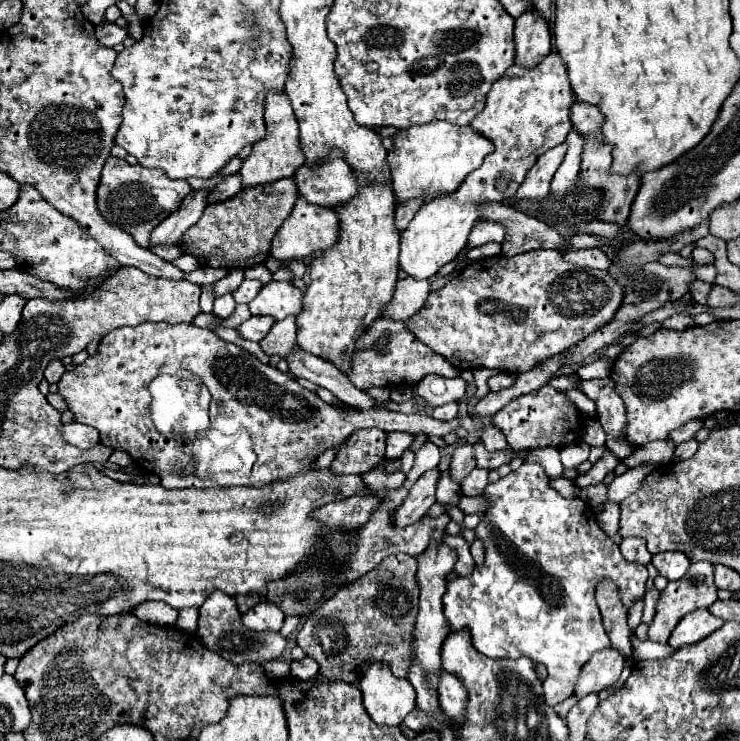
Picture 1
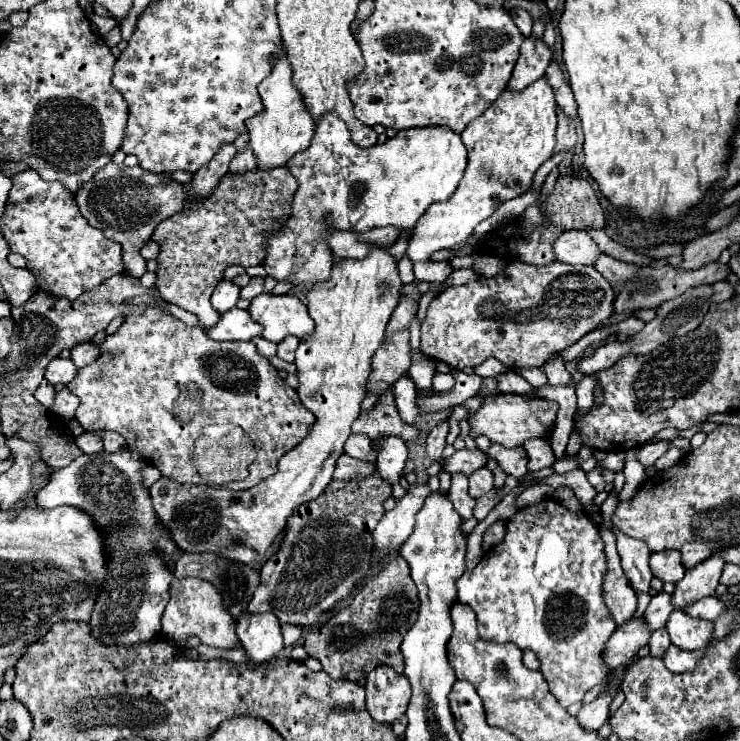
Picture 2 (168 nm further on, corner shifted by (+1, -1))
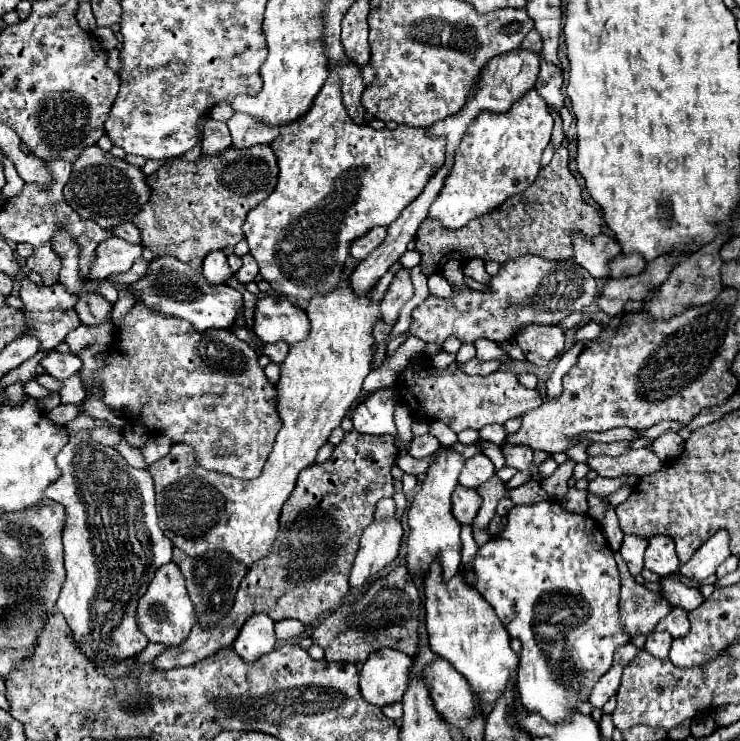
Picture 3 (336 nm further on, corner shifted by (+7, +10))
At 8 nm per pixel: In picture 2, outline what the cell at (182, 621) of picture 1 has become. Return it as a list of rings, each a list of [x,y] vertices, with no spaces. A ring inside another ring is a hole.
[[[130,449],[80,455],[68,467],[54,471],[50,483],[36,495],[38,505],[46,509],[50,509],[50,501],[52,507],[74,505],[84,509],[106,535],[110,555],[108,577],[90,619],[92,633],[102,639],[102,643],[134,645],[152,639],[160,631],[160,619],[170,601],[172,567],[166,567],[154,551],[158,539],[158,533],[152,531],[156,511],[148,489],[140,483],[142,465],[142,457]]]

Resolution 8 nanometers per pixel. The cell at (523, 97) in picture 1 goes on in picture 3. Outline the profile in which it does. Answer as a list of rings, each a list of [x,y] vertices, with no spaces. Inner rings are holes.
[[[536,90],[518,100],[510,112],[482,112],[464,134],[458,146],[452,172],[430,208],[430,218],[440,220],[446,228],[462,228],[470,220],[496,210],[510,196],[524,192],[540,172],[540,158],[552,136],[554,118]]]

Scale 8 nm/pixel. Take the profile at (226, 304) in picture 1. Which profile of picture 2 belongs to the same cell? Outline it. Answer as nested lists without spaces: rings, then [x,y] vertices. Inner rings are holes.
[[[220,281],[218,287],[214,289],[212,293],[212,307],[218,311],[218,313],[226,313],[230,311],[232,307],[236,307],[238,303],[238,293],[240,289],[230,283],[230,281]]]

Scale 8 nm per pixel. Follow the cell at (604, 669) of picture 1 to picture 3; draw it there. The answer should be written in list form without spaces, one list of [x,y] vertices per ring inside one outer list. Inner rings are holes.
[[[614,552],[614,558],[620,568],[620,578],[622,578],[622,594],[620,594],[622,624],[626,632],[630,632],[630,636],[650,634],[654,626],[664,616],[668,616],[674,606],[662,594],[652,592],[644,586],[638,586],[618,552]]]

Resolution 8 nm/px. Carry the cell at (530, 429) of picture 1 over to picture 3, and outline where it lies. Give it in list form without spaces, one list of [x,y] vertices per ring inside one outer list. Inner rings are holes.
[[[418,354],[416,360],[410,360],[410,364],[400,372],[396,390],[400,402],[410,408],[412,418],[440,420],[454,432],[462,432],[466,428],[480,430],[486,424],[504,424],[506,420],[522,416],[542,404],[540,394],[524,388],[514,372],[498,370],[488,376],[468,376],[460,370],[458,362],[452,362],[444,370],[436,370],[422,354]]]

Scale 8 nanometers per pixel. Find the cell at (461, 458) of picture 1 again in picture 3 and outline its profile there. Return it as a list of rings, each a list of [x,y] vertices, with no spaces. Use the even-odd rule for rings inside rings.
[[[460,484],[456,486],[452,494],[452,514],[460,524],[472,524],[472,520],[480,510],[480,504],[482,504],[482,498],[476,490],[464,488]]]

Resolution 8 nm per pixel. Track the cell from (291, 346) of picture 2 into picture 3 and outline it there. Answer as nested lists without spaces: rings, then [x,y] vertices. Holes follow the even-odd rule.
[[[280,342],[280,344],[266,344],[264,348],[262,348],[262,352],[264,352],[264,356],[268,356],[270,358],[270,362],[274,362],[274,364],[282,364],[282,360],[286,358],[286,354],[288,354],[288,346],[284,344],[284,342]]]

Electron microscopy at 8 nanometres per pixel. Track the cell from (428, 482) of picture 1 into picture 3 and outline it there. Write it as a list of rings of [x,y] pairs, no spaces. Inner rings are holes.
[[[396,518],[386,522],[372,522],[364,530],[360,538],[360,550],[348,576],[350,590],[362,590],[372,576],[398,558],[402,534],[402,524]]]

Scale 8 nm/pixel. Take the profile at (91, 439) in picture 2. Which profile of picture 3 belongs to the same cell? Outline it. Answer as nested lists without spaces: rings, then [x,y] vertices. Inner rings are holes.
[[[96,428],[92,436],[96,442],[102,442],[104,446],[110,446],[110,448],[116,448],[122,440],[122,432],[118,428]]]

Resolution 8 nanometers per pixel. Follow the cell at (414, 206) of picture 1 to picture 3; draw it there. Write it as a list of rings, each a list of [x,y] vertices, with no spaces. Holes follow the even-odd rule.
[[[372,228],[372,232],[368,232],[360,240],[354,240],[352,242],[350,254],[356,260],[364,260],[374,248],[378,248],[384,242],[384,238],[386,238],[386,230],[384,228]]]

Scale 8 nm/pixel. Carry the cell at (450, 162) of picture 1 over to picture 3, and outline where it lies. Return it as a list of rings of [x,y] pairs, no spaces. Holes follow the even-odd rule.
[[[332,70],[310,110],[298,120],[280,126],[280,136],[270,144],[278,158],[278,184],[274,192],[248,214],[242,226],[250,254],[254,254],[260,274],[272,290],[306,302],[318,294],[324,296],[336,290],[342,280],[346,256],[350,254],[350,244],[374,226],[388,228],[402,210],[420,196],[432,172],[444,164],[444,140],[428,138],[426,128],[398,126],[394,130],[374,130],[372,126],[352,124],[342,104],[340,88],[342,80]]]

